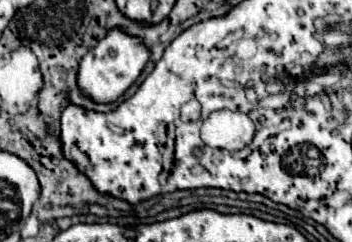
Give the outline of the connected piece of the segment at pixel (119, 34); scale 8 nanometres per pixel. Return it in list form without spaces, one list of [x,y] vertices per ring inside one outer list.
[[[113,28],[93,50],[89,50],[89,54],[85,54],[85,58],[79,64],[77,82],[81,90],[95,102],[113,102],[137,80],[149,58],[151,52],[141,38],[129,36],[121,28]]]

